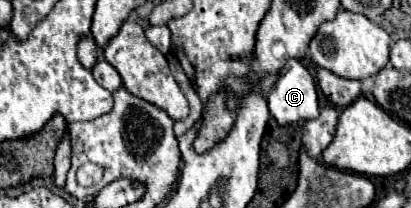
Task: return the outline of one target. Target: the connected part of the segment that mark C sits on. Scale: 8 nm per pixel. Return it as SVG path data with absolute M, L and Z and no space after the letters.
M296 58L284 64L266 102L270 114L282 126L318 116L318 94L314 78Z

